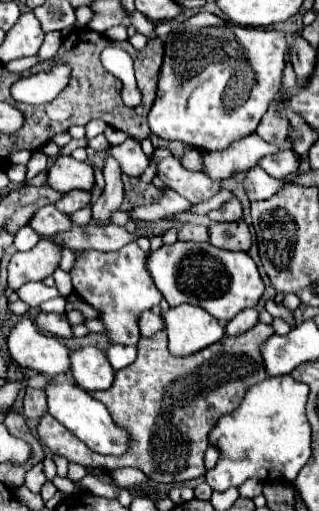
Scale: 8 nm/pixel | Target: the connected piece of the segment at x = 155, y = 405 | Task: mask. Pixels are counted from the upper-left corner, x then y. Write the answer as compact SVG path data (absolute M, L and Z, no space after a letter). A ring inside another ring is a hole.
M257 322L251 330L239 336L223 336L215 346L199 350L191 358L175 358L167 350L167 334L157 332L151 338L141 338L139 360L115 374L115 382L105 392L93 392L103 402L113 418L129 434L129 446L123 456L103 456L91 452L85 442L79 442L61 422L45 414L37 424L37 434L43 446L53 454L67 458L67 462L85 468L99 468L113 472L119 468L139 468L153 482L187 482L205 476L205 450L209 446L209 432L219 418L233 412L245 392L267 378L261 358L261 346L275 334L271 324ZM179 418L179 426L171 422Z

